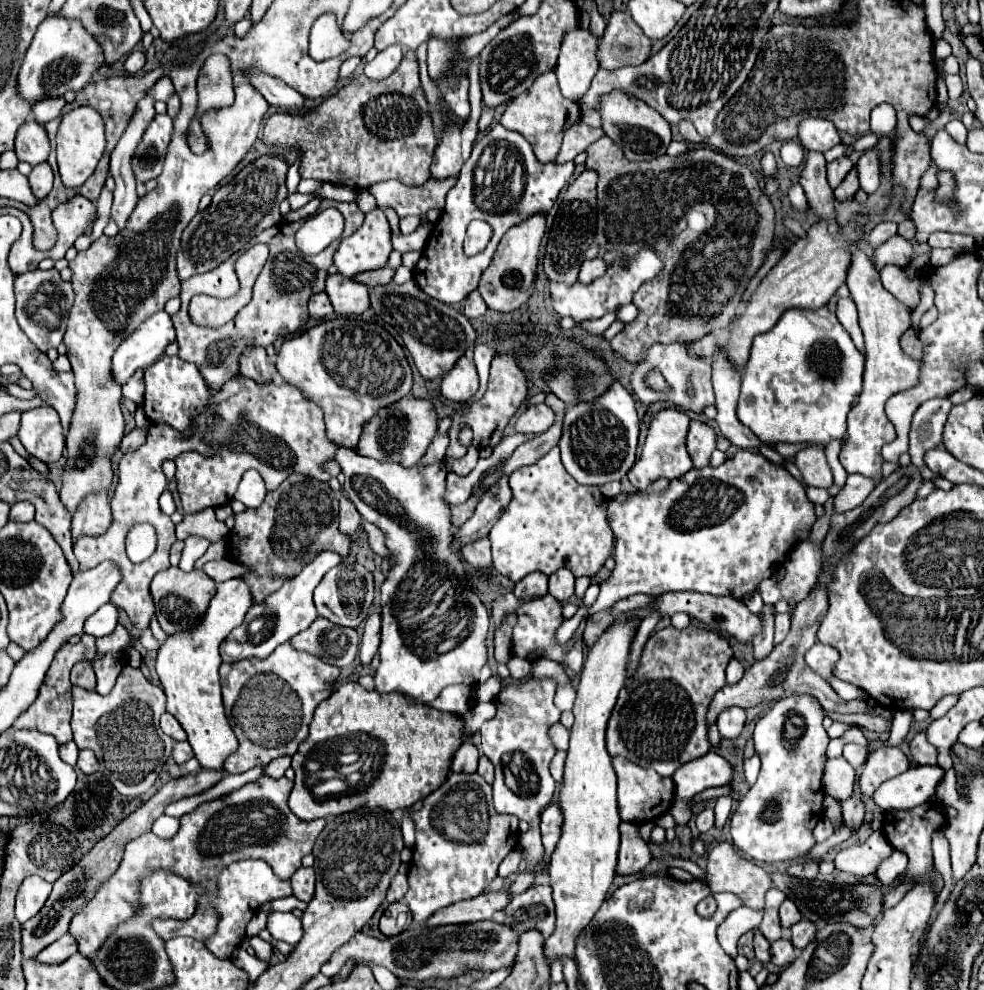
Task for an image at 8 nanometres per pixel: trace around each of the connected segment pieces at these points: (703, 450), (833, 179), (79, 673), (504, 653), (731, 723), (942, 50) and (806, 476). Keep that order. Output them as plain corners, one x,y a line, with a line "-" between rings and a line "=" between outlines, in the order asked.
691,421
687,431
687,451
695,467
707,467
709,457
715,451
715,431
701,421
=
841,157
841,159
831,161
827,165
827,181
829,181
829,185
835,189
851,169
853,169
853,163
849,161
849,157
=
79,661
71,669
71,683
79,685
87,691
95,691
95,671
91,661
=
509,615
505,623
495,631
495,659
497,663
507,663
511,659
511,625
515,625
515,615
=
741,707
725,709
717,717
717,729
725,739
737,739
743,731
743,725
745,725
745,711
=
935,39
933,55
935,55
935,59
947,59
951,55
951,45
947,41
943,41
943,39
=
811,445
807,449
801,449
795,455
795,465
801,471
805,485
823,489
829,489
833,485
833,475
825,461
823,445

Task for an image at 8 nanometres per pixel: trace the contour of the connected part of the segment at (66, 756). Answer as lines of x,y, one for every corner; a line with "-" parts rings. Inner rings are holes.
69,741
69,743
59,745
59,755
61,755
61,759
63,759
65,763
69,763
69,765
75,767
75,761
77,761
79,749
77,749
77,745
75,745
73,741

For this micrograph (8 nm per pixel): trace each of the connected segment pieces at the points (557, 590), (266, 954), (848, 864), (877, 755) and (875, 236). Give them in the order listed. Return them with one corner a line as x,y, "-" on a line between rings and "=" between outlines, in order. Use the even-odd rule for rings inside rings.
561,567
557,573
549,577
549,593
559,601
565,603
573,595
573,589
575,589
575,577
569,569
=
254,936
250,940
250,944
255,951
255,957
259,957
259,961
271,963
273,961
273,945
263,941
261,937
=
875,831
863,845
839,851
835,857
835,869
851,873
855,877
875,875
879,865
891,857
891,853
893,847
883,837
883,831
=
881,747
877,751
871,751
859,777
861,795
873,797
875,789
883,781
887,781
889,777
897,777
907,769
909,769
909,757
899,747
=
879,223
879,225
875,225
875,227
869,231
867,243
869,243
873,249
877,249
877,247
881,247
891,235
895,235
895,233
897,233
897,223

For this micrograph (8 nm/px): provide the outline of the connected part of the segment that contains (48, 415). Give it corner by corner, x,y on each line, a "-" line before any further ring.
41,405
21,413
17,437
25,449
43,463
57,463
65,451
65,435
59,415
49,405

